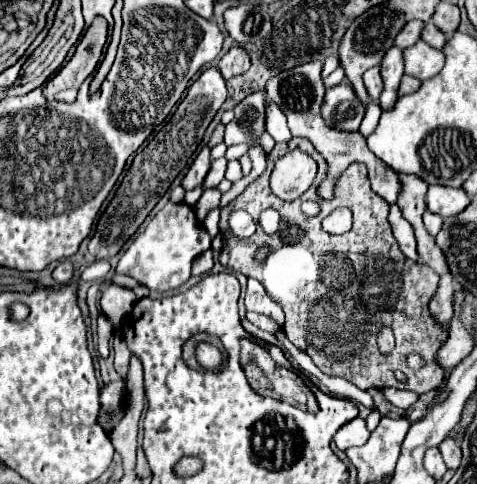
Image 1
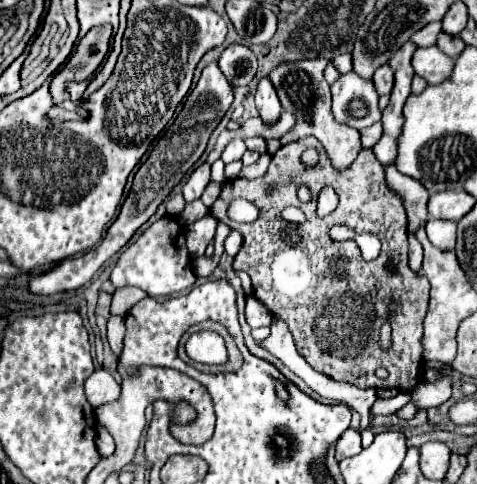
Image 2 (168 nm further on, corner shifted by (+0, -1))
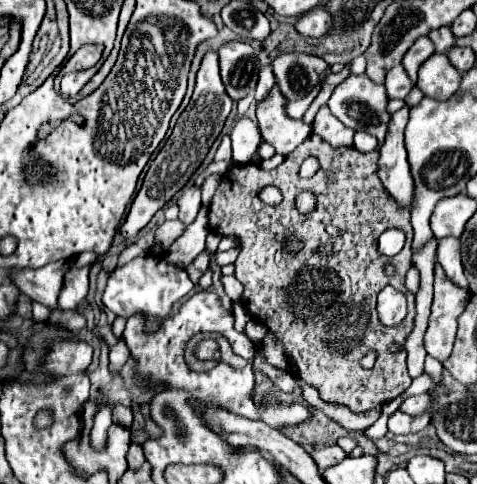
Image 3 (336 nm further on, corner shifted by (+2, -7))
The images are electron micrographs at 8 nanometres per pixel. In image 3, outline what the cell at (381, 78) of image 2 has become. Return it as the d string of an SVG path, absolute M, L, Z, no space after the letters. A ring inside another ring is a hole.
M394 66L388 74L386 74L386 92L388 92L388 98L400 98L404 100L406 94L412 90L412 80L408 78L408 74L404 72L402 66Z

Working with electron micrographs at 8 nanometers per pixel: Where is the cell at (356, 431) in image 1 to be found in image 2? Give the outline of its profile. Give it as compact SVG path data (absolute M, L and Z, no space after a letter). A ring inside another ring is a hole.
M348 428L340 440L336 442L336 460L344 460L344 458L350 458L350 456L356 456L360 454L362 446L360 446L360 434L352 428Z

